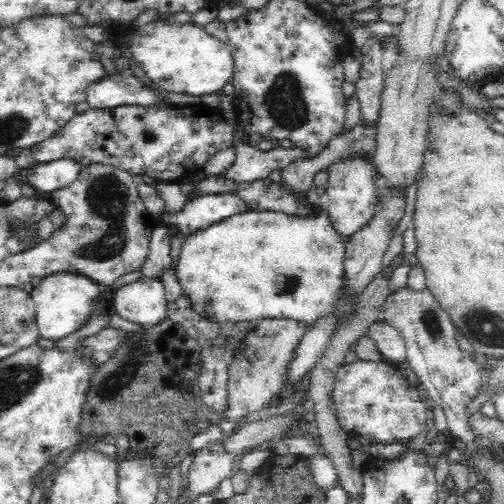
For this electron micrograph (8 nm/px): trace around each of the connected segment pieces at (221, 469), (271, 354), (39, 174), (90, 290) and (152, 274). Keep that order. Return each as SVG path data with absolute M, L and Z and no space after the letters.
M224 440L212 441L198 448L188 471L188 498L192 503L208 492L214 493L223 479L231 478L236 471L235 460L224 445Z
M268 317L260 319L256 332L248 334L246 351L232 360L228 366L228 412L226 414L210 414L210 422L221 420L240 422L250 414L258 412L273 404L281 397L285 381L285 366L292 358L294 348L302 340L307 324L302 320L285 319L284 317Z
M74 159L38 163L26 172L27 184L35 190L52 192L68 186L80 174L81 164Z
M59 273L42 279L31 292L35 304L35 323L39 329L41 342L50 345L77 330L80 325L88 322L91 306L100 296L98 284L82 275Z
M155 224L149 243L148 258L142 263L142 277L160 279L162 274L171 272L172 258L170 258L171 237L169 228Z

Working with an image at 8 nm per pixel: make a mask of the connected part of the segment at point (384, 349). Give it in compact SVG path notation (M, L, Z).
M384 319L374 322L366 330L366 336L372 338L378 346L379 352L390 364L406 364L407 349L399 332Z

